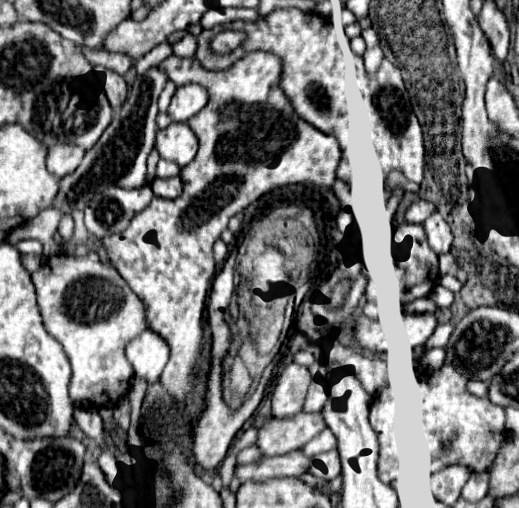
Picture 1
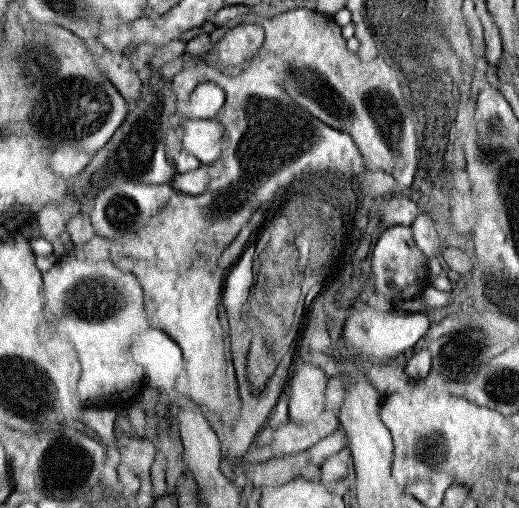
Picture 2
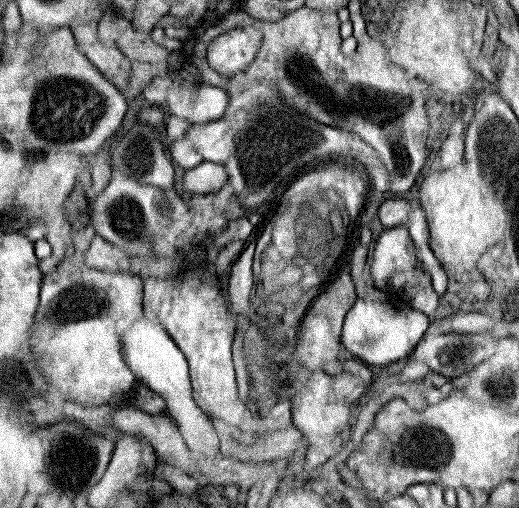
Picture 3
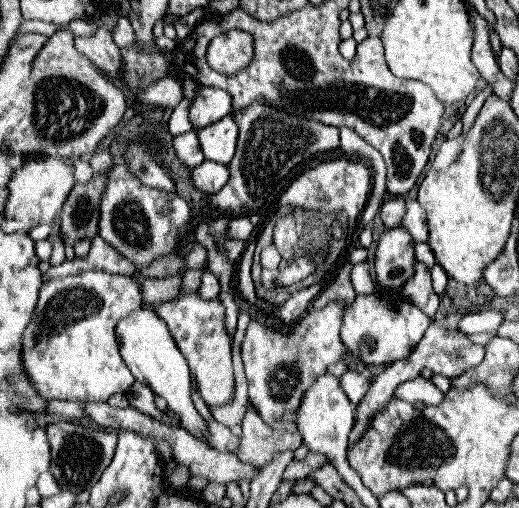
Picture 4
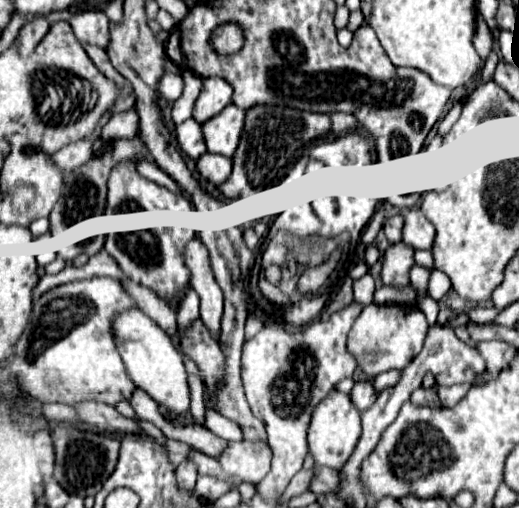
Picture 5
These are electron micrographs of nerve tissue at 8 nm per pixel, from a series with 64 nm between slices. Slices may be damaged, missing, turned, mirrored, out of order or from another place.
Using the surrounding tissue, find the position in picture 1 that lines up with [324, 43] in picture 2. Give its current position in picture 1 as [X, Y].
[321, 44]

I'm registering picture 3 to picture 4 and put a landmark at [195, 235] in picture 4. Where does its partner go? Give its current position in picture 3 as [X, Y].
[195, 235]

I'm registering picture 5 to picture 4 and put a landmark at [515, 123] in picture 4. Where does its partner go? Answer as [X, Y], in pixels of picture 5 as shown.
[511, 104]

